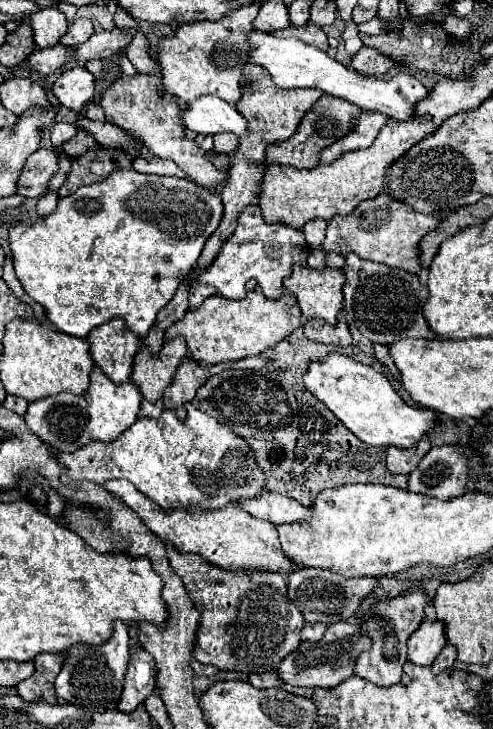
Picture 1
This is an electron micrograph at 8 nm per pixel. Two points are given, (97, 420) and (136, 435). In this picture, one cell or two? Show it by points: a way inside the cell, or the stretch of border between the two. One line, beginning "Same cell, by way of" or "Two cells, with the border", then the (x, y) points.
Two cells, with the border (56, 454), (76, 452), (85, 444), (89, 444), (89, 442), (113, 442), (113, 440), (119, 438), (121, 434), (124, 434), (133, 426), (138, 417)

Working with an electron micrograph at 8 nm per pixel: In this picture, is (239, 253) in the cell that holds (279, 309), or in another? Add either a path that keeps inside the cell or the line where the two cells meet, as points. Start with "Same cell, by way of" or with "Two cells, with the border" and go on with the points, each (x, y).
Two cells, with the border (221, 296), (229, 300), (242, 300), (246, 296), (247, 282), (252, 279), (255, 279), (261, 285), (263, 294), (271, 300), (281, 298), (284, 291)

